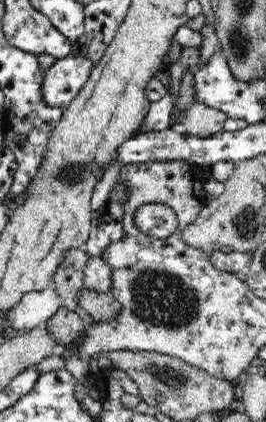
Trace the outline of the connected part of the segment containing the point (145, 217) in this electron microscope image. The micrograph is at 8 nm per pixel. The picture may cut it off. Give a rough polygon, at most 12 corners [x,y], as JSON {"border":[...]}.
{"border":[[162,202],[141,205],[135,221],[149,236],[178,230],[175,211]]}

